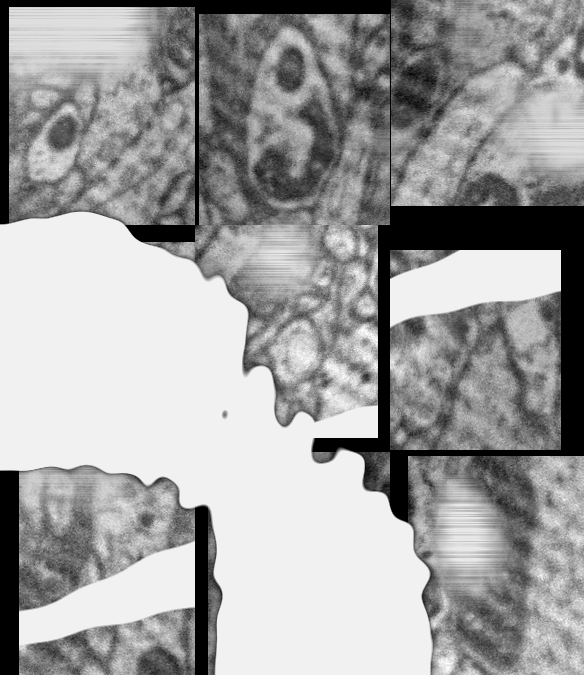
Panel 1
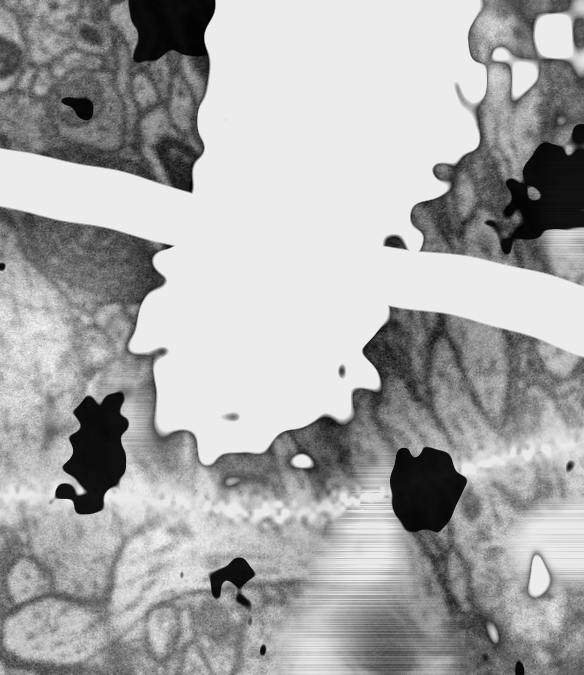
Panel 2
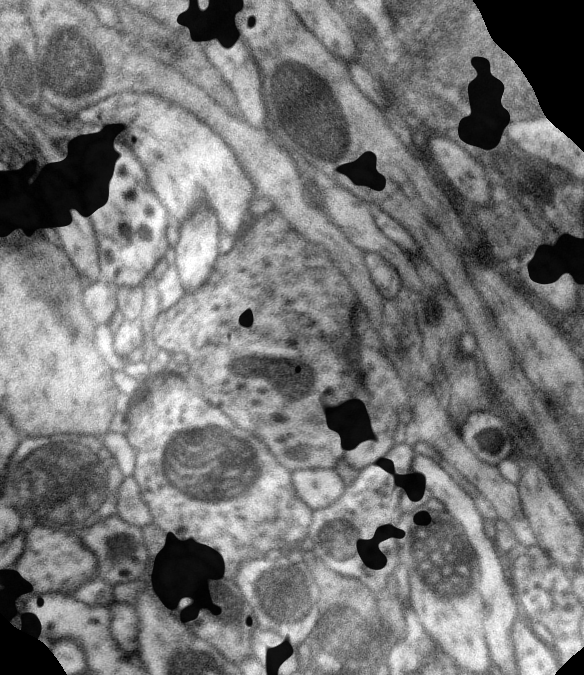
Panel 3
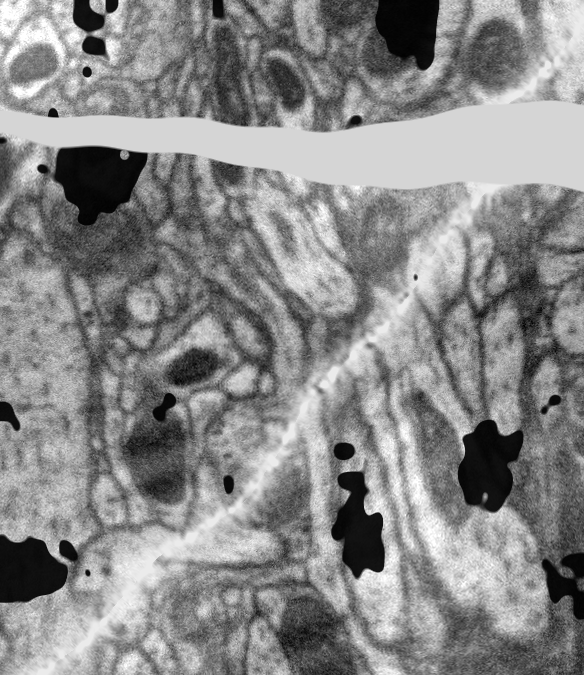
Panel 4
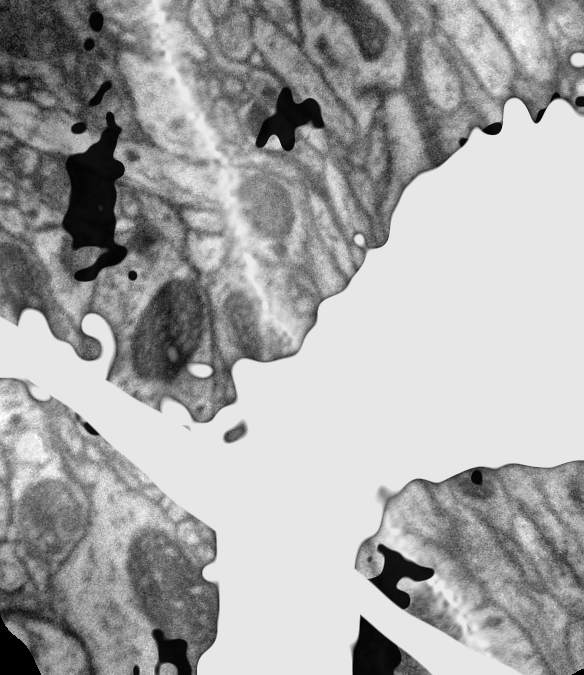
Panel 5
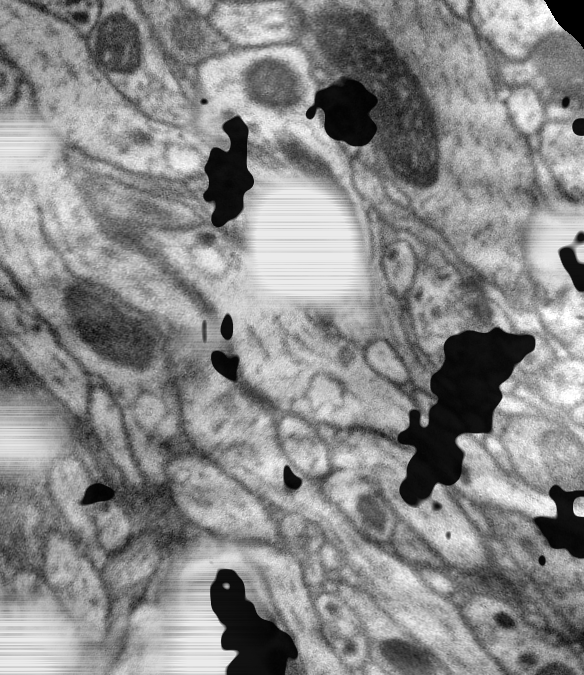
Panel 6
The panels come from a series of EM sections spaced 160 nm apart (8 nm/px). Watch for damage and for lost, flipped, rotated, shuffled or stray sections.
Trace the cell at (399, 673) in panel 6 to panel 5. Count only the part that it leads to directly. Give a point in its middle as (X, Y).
(234, 32)

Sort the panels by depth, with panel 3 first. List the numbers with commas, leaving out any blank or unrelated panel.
3, 5, 1, 6, 4, 2

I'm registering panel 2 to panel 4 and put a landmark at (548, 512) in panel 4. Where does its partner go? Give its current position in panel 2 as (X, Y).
(556, 494)

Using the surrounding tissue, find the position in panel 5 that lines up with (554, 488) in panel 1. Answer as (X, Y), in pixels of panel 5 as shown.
(102, 585)

